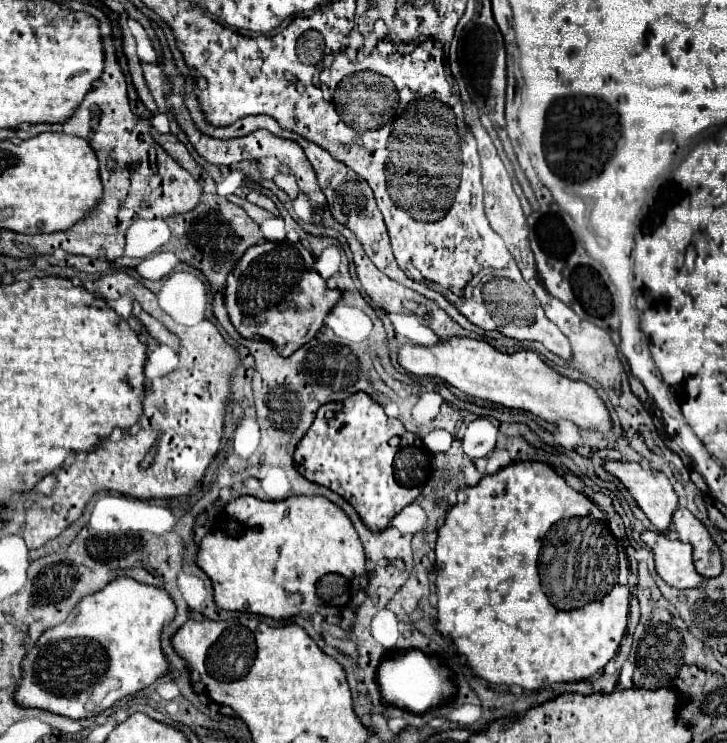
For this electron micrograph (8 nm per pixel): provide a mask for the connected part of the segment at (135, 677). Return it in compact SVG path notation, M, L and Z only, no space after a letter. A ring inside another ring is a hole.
M121 576L103 590L85 596L71 616L39 636L23 658L23 678L15 702L71 718L91 718L127 694L153 684L169 670L159 648L159 634L175 616L175 604L163 588Z

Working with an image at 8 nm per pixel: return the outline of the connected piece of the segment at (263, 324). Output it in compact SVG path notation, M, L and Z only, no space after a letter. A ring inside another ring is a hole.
M287 240L283 242L263 242L257 246L251 246L239 260L239 264L231 270L225 282L225 308L229 312L231 324L243 338L265 338L273 342L275 350L281 356L291 356L295 350L299 350L303 344L307 344L323 326L325 316L331 312L331 308L341 298L339 290L327 288L327 282L317 274L313 254L303 248L299 242L291 244Z

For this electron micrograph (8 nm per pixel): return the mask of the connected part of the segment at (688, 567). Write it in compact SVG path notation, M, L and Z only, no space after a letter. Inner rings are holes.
M643 530L641 540L655 554L657 574L673 588L697 588L703 582L703 576L697 574L691 558L691 544L685 544L677 538L669 538L663 532Z

